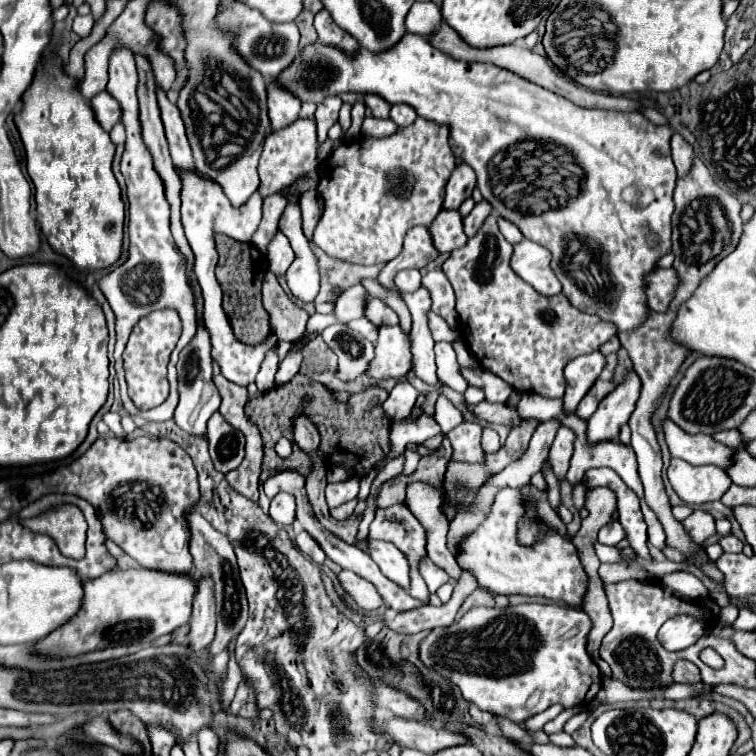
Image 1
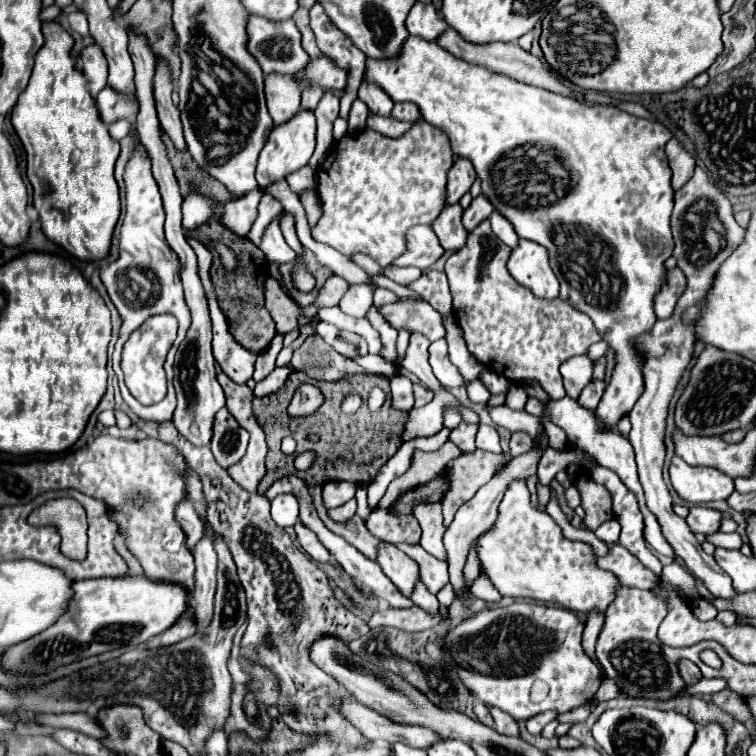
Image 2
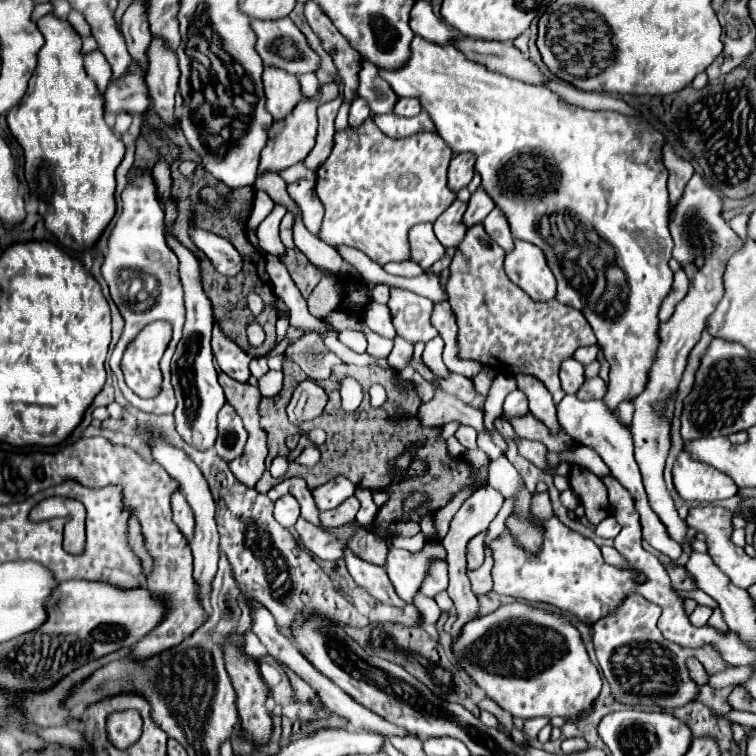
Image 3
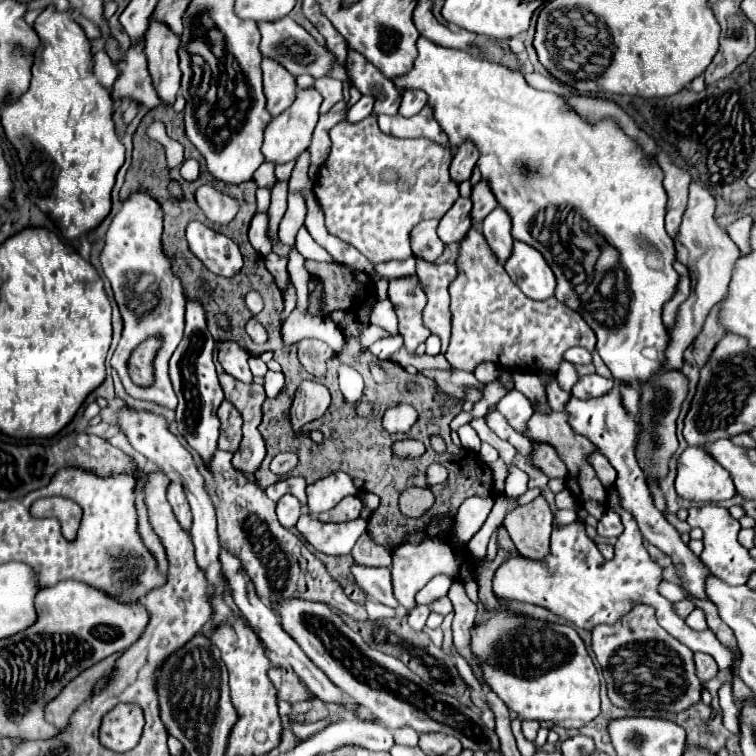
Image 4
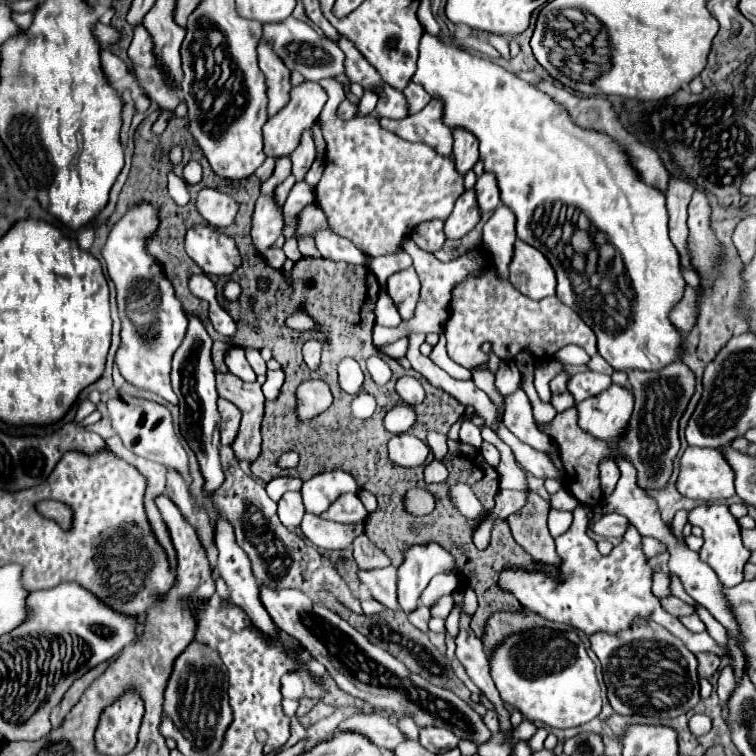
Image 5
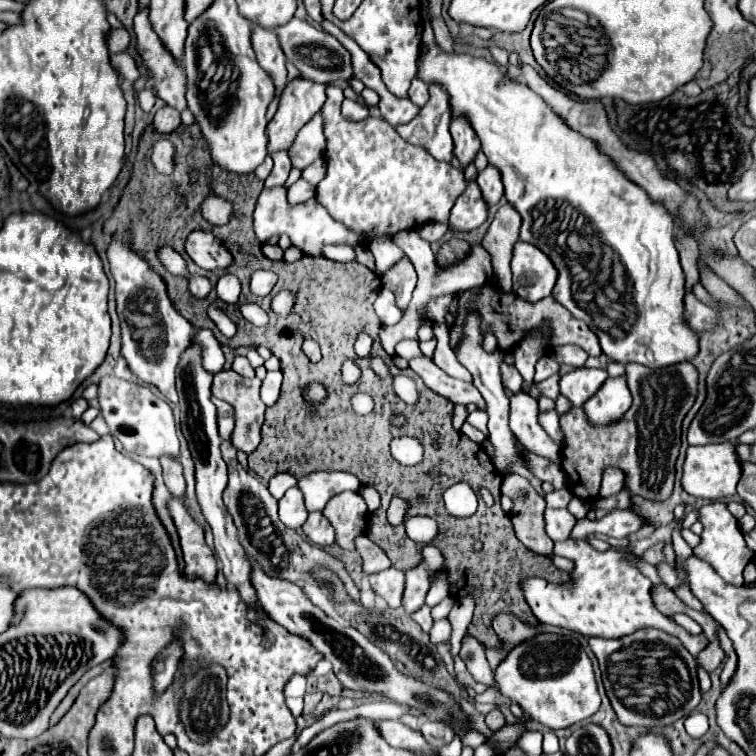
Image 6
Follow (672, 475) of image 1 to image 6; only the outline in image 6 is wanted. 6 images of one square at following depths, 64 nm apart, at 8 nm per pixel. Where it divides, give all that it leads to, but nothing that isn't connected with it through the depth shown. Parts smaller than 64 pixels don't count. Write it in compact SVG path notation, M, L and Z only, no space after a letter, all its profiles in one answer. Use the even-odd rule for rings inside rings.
M708 444L708 446L688 446L684 472L682 472L682 488L694 496L704 500L718 500L736 494L736 484L740 480L740 460L734 452L734 444Z

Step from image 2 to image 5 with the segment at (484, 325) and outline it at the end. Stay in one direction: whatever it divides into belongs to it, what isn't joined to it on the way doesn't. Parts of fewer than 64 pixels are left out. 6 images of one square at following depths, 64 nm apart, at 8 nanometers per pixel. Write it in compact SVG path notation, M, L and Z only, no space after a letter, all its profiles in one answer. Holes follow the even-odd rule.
M492 266L480 270L480 276L470 276L468 280L456 284L452 290L446 340L448 356L466 370L472 370L486 360L486 354L482 352L484 342L490 342L492 354L504 362L514 360L520 352L528 352L536 362L550 360L560 348L568 344L582 346L590 356L596 354L594 332L572 308L564 306L556 296L544 300L528 300L516 292L516 288L512 288L512 284ZM562 392L562 394L552 394L550 404L556 408L556 412L564 412L574 406L574 400L572 400L570 392Z

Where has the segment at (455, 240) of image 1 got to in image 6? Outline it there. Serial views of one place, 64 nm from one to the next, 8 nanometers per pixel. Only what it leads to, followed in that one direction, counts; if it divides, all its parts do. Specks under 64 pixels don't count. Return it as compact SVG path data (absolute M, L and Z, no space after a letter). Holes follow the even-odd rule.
M470 182L468 188L458 196L452 212L450 212L450 232L464 234L478 228L488 218L488 204L482 200L482 192L476 182Z

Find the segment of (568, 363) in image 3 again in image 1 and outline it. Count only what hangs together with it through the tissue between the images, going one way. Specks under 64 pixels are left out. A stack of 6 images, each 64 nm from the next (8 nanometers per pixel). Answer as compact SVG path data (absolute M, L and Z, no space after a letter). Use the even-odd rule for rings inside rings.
M596 350L592 354L586 356L578 356L576 360L572 360L572 364L568 364L564 368L564 376L566 376L566 394L562 398L562 408L566 414L572 414L578 406L578 402L586 396L588 388L592 388L592 384L598 380L600 372L606 366L606 356Z

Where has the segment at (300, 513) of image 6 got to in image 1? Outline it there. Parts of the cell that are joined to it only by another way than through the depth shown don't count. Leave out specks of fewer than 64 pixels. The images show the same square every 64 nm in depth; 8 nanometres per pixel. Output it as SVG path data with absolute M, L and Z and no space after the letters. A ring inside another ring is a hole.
M278 494L272 498L270 504L270 518L280 524L280 526L288 526L294 522L296 516L296 500L292 494Z

